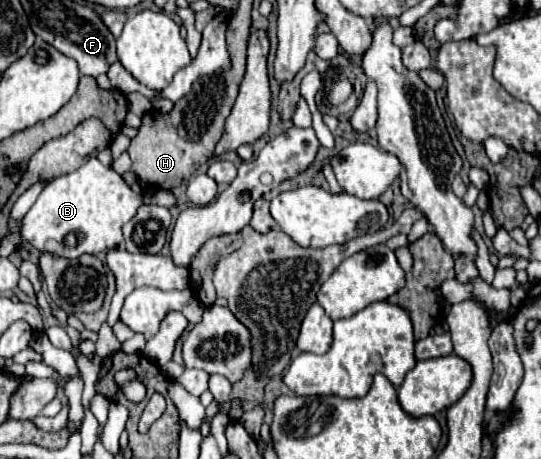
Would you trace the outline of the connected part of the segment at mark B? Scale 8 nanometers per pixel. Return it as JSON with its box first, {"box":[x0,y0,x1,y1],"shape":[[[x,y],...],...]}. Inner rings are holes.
{"box":[21,158,143,258],"shape":[[[91,158],[79,170],[59,176],[43,188],[37,202],[23,218],[21,238],[33,244],[37,250],[53,252],[55,256],[79,258],[81,254],[99,254],[119,246],[123,240],[123,224],[137,214],[141,204],[143,198],[127,186],[123,176],[117,174],[113,166],[105,166],[97,158]],[[69,232],[77,236],[75,248],[65,246],[65,236]]]}

